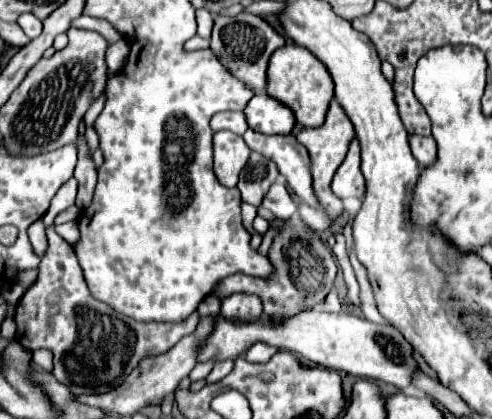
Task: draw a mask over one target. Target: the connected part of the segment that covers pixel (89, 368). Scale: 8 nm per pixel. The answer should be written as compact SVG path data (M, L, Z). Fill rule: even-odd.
M46 228L46 234L48 250L38 266L36 284L26 290L16 306L16 340L30 352L38 348L50 350L54 354L52 374L74 394L92 392L92 380L96 386L122 384L140 360L168 352L172 344L196 330L200 320L198 312L180 324L138 322L94 300L84 284L74 248L54 228Z

